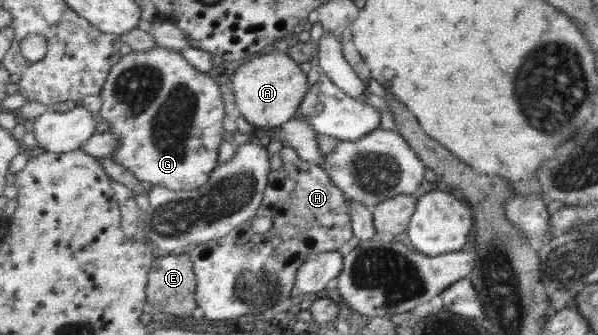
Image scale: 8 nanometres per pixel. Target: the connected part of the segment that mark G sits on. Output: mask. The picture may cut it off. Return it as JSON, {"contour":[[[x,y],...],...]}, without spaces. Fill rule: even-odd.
{"contour":[[[160,46],[151,48],[147,51],[134,51],[123,56],[121,62],[118,62],[110,74],[110,78],[106,82],[102,93],[101,99],[103,105],[99,114],[106,122],[109,123],[109,130],[120,137],[119,149],[115,150],[115,153],[111,158],[121,166],[130,170],[138,181],[150,182],[152,187],[161,186],[162,188],[169,188],[176,191],[195,191],[197,188],[204,186],[210,180],[211,174],[214,169],[219,165],[219,148],[224,143],[224,126],[222,126],[222,120],[226,116],[226,110],[224,110],[224,98],[222,98],[222,92],[220,92],[220,86],[216,83],[215,78],[210,78],[207,73],[198,71],[196,67],[192,66],[181,51],[174,50],[173,48],[162,48]]]}

